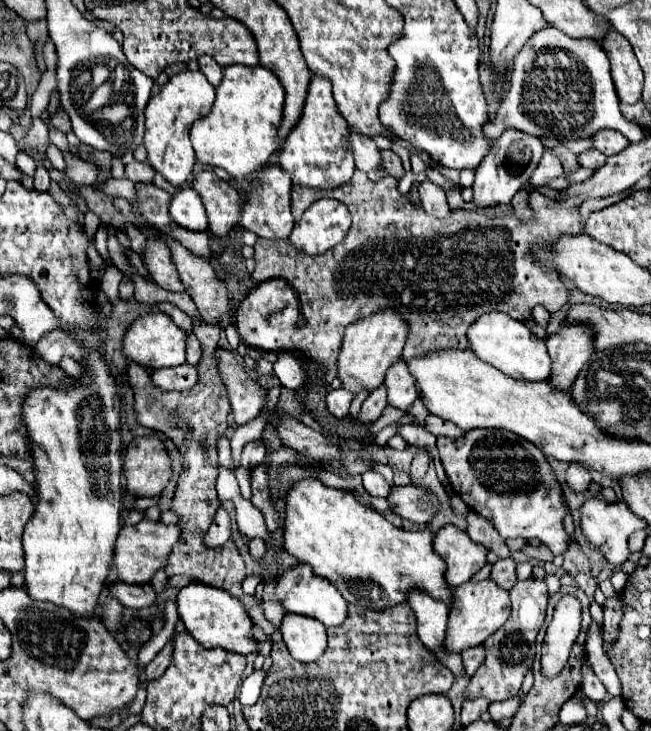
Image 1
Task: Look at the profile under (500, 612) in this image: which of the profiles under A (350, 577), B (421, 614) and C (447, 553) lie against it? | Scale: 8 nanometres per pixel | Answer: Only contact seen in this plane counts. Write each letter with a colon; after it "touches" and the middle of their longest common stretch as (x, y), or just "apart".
A: touches (452, 596)
B: touches (446, 627)
C: touches (461, 585)

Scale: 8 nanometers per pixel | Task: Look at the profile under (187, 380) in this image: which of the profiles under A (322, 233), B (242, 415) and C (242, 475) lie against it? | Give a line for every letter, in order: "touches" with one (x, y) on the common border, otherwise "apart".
A: apart
B: apart
C: apart

